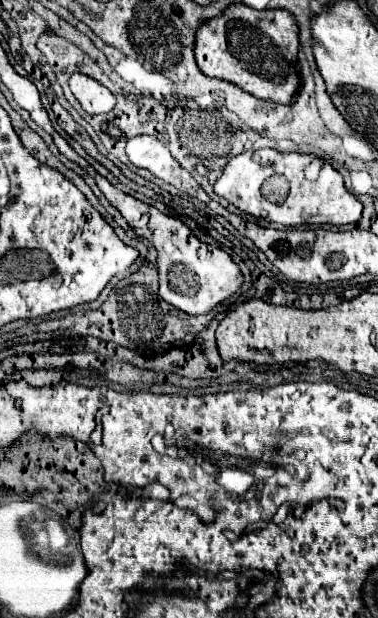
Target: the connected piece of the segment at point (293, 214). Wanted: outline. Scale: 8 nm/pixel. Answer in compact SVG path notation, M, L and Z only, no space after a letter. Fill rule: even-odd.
M259 149L245 151L241 155L229 157L223 175L215 181L213 191L219 197L225 197L239 211L249 213L253 217L263 217L267 221L297 227L297 225L349 225L357 223L361 217L361 201L351 195L339 171L327 161L321 169L317 181L307 181L303 177L305 167L309 165L311 155L303 153L281 153L275 149ZM267 199L267 201L265 201Z

